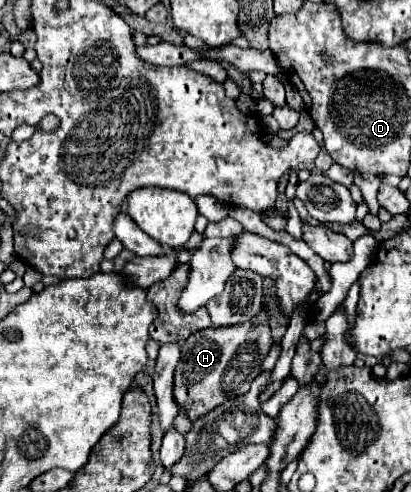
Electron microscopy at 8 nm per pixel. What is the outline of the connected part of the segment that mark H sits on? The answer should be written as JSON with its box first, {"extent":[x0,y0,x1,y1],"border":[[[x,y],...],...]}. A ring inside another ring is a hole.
{"extent":[173,310,273,420],"border":[[[261,310],[255,320],[237,326],[205,328],[181,344],[181,360],[173,376],[173,396],[179,408],[187,408],[189,420],[199,420],[235,392],[247,392],[253,376],[259,374],[261,362],[273,346],[267,314]],[[223,376],[223,386],[221,386]]]}

